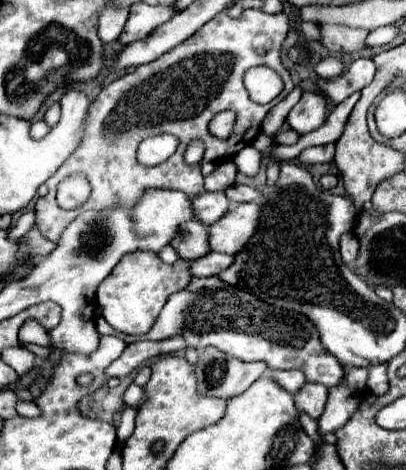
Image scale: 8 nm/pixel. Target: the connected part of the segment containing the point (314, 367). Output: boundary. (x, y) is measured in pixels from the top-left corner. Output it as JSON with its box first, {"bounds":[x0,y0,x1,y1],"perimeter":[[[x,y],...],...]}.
{"bounds":[96,276,344,386],"perimeter":[[[216,276],[194,278],[188,290],[172,294],[152,330],[142,336],[116,332],[102,316],[96,318],[96,328],[100,334],[122,338],[126,344],[136,340],[164,340],[170,336],[184,336],[188,346],[196,350],[216,346],[218,350],[224,350],[226,354],[232,354],[244,362],[264,360],[270,370],[296,368],[306,374],[308,382],[318,382],[324,386],[336,386],[344,376],[340,362],[332,354],[326,354],[316,326],[306,316],[276,308],[242,288],[222,282]]]}

